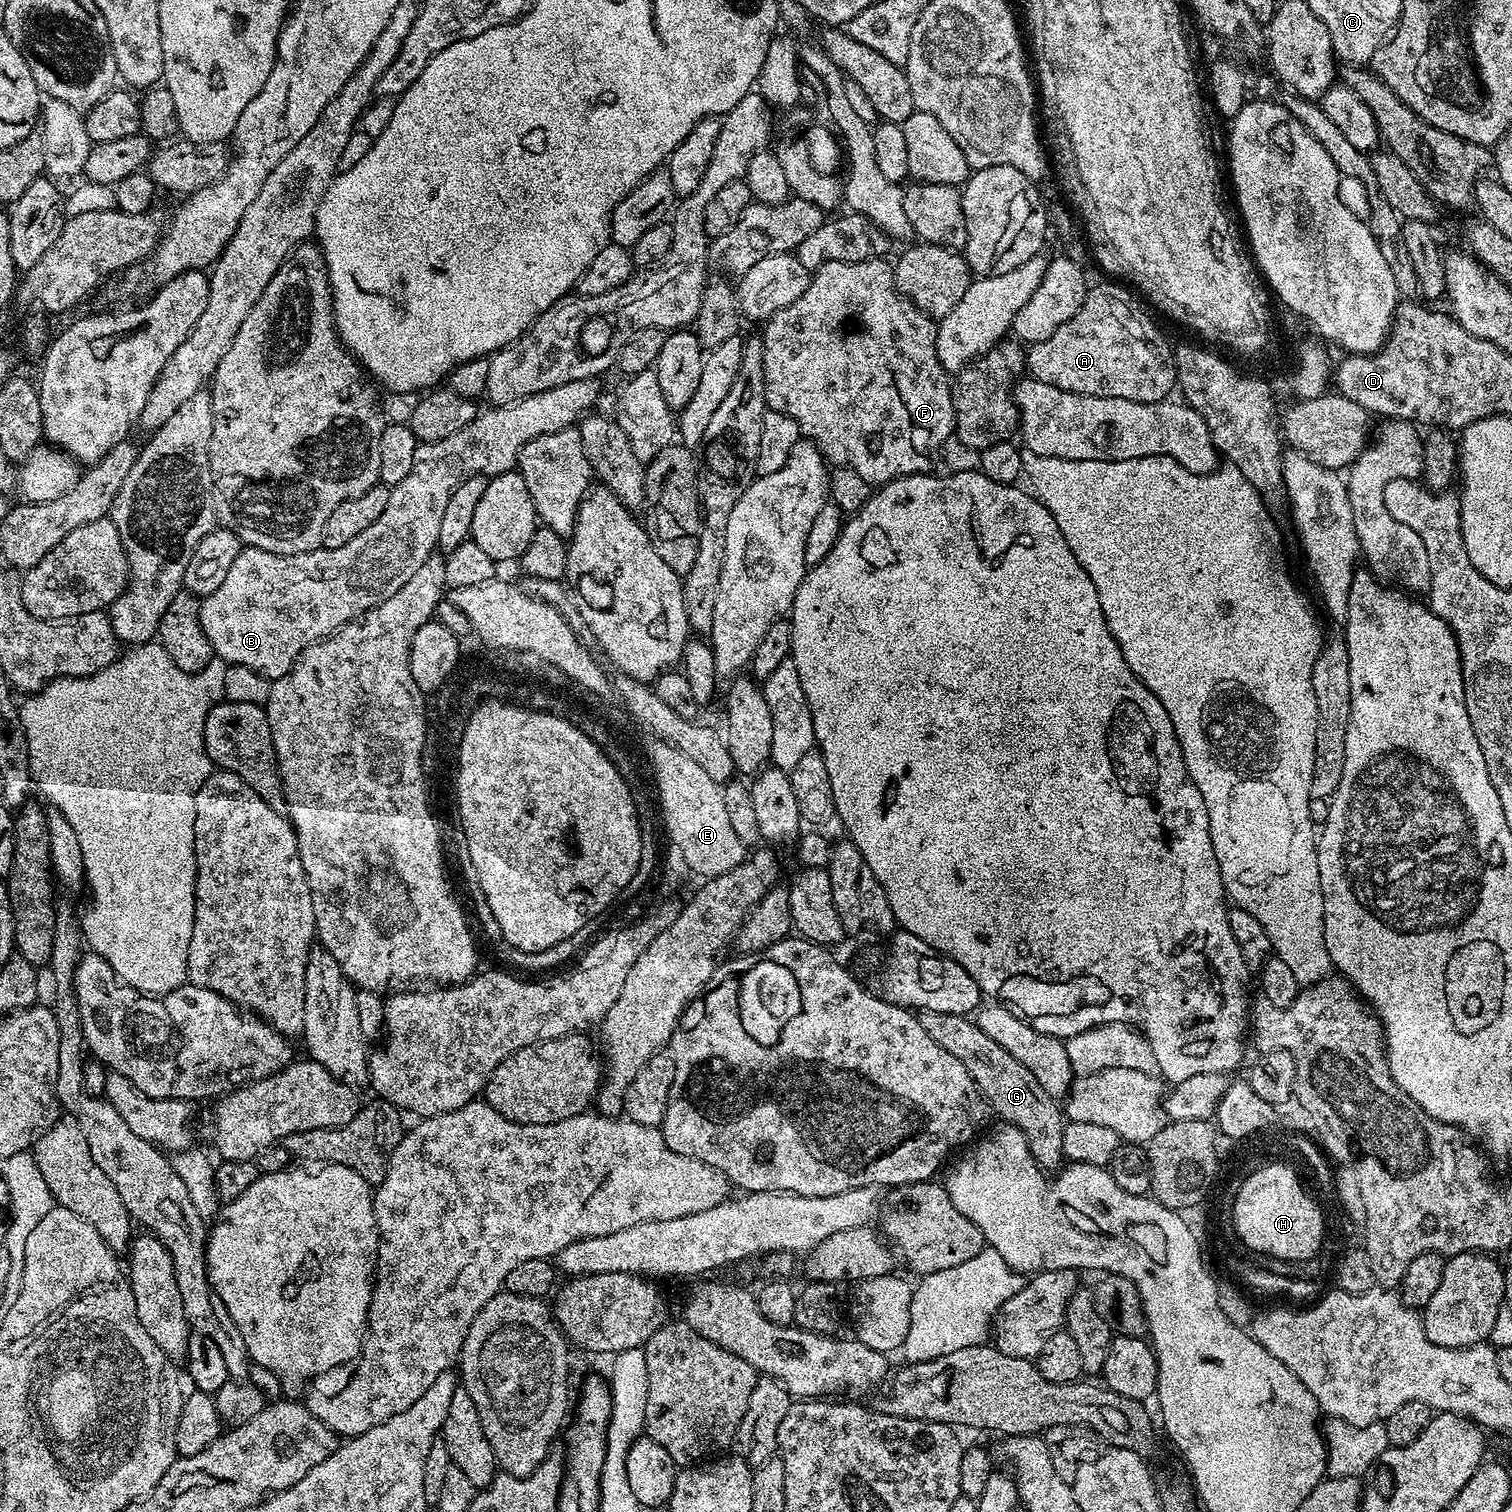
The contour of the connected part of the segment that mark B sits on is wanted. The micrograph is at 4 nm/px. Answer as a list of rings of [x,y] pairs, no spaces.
[[[596,378],[579,380],[578,382],[566,382],[554,390],[546,390],[545,392],[528,396],[525,400],[519,400],[516,404],[507,404],[501,408],[492,406],[487,409],[489,412],[481,411],[474,418],[474,422],[470,422],[470,426],[462,426],[462,430],[458,430],[458,434],[450,434],[450,438],[442,438],[442,442],[434,442],[433,444],[417,443],[416,453],[414,454],[414,466],[410,470],[410,474],[406,474],[406,478],[402,478],[402,482],[398,482],[391,489],[390,502],[386,502],[386,510],[382,510],[382,518],[378,518],[378,522],[374,522],[374,526],[369,526],[367,530],[362,530],[362,534],[358,534],[358,538],[352,539],[351,542],[346,542],[346,546],[338,546],[337,548],[321,546],[315,548],[312,552],[303,552],[293,556],[274,554],[261,548],[241,547],[238,558],[234,558],[230,571],[226,574],[225,580],[222,581],[222,586],[218,586],[218,590],[214,590],[214,594],[203,597],[200,602],[202,630],[206,630],[206,638],[210,638],[210,646],[213,653],[227,665],[247,666],[250,670],[254,670],[254,674],[262,674],[270,681],[285,676],[296,665],[296,660],[302,654],[302,650],[314,646],[318,641],[325,640],[328,636],[333,636],[339,628],[346,626],[351,620],[357,620],[359,616],[366,614],[374,606],[386,602],[386,598],[391,598],[394,594],[398,594],[398,590],[402,590],[402,586],[406,586],[409,578],[417,572],[418,566],[422,566],[422,562],[426,562],[426,558],[430,558],[437,551],[438,530],[442,527],[442,514],[446,511],[446,502],[450,502],[450,494],[454,494],[454,490],[462,482],[466,482],[466,478],[471,476],[491,478],[503,472],[513,471],[517,467],[520,451],[522,446],[526,446],[526,442],[551,432],[557,432],[563,428],[571,428],[577,421],[595,409],[596,399],[600,397],[602,391],[600,383],[601,381]]]

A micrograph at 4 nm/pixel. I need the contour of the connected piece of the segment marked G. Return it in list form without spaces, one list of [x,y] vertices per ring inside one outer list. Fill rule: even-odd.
[[[924,1014],[920,1016],[923,1029],[942,1050],[954,1054],[962,1066],[974,1078],[985,1103],[1003,1119],[1003,1123],[1019,1129],[1027,1139],[1028,1149],[1037,1163],[1046,1172],[1057,1171],[1064,1162],[1062,1155],[1063,1130],[1066,1116],[1059,1101],[1051,1097],[1032,1072],[1010,1055],[997,1042],[982,1034],[980,1027],[966,1016],[942,1016]]]

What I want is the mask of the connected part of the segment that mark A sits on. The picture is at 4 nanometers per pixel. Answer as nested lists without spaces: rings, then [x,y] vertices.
[[[1112,282],[1114,284],[1096,284],[1093,283],[1089,287],[1086,298],[1082,302],[1082,306],[1078,310],[1078,314],[1074,314],[1074,318],[1070,318],[1070,322],[1062,322],[1062,326],[1058,326],[1058,330],[1054,330],[1054,334],[1050,338],[1046,338],[1042,342],[1031,345],[1026,352],[1026,368],[1030,373],[1031,379],[1038,382],[1050,382],[1050,386],[1058,386],[1058,390],[1070,390],[1074,394],[1094,394],[1095,396],[1105,396],[1106,398],[1126,398],[1130,402],[1146,402],[1153,404],[1159,400],[1169,399],[1171,388],[1177,387],[1176,383],[1176,358],[1174,355],[1173,345],[1168,345],[1168,340],[1162,333],[1156,329],[1156,324],[1140,309],[1140,304],[1123,288],[1123,283]]]

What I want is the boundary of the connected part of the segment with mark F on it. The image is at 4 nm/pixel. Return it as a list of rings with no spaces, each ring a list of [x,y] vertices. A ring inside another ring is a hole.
[[[873,258],[866,262],[826,262],[811,273],[806,294],[790,302],[790,306],[775,312],[763,325],[764,369],[766,370],[764,397],[768,400],[768,407],[773,412],[787,412],[790,418],[794,418],[794,422],[798,422],[801,437],[819,446],[833,465],[856,468],[858,474],[862,474],[862,478],[866,478],[868,484],[879,486],[890,483],[898,476],[931,473],[935,469],[932,467],[940,460],[941,446],[953,439],[956,430],[950,373],[942,366],[942,362],[938,362],[936,326],[937,321],[933,317],[927,316],[925,312],[915,308],[911,302],[900,295],[899,290],[896,289],[893,265],[887,259]]]

